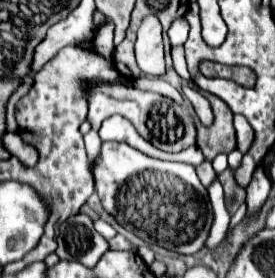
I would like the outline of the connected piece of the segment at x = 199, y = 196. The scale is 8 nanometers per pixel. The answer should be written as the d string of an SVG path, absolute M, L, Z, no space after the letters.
M106 141L106 143L102 143L98 161L92 165L92 175L94 175L96 193L100 197L102 207L124 229L130 229L136 235L144 233L144 239L152 239L152 245L156 243L156 245L160 245L164 249L178 251L178 253L184 253L184 255L200 251L202 245L206 243L208 231L212 227L212 207L210 207L206 187L202 187L202 183L198 181L198 175L196 175L192 165L152 159L152 157L146 157L144 153L132 149L126 143Z

